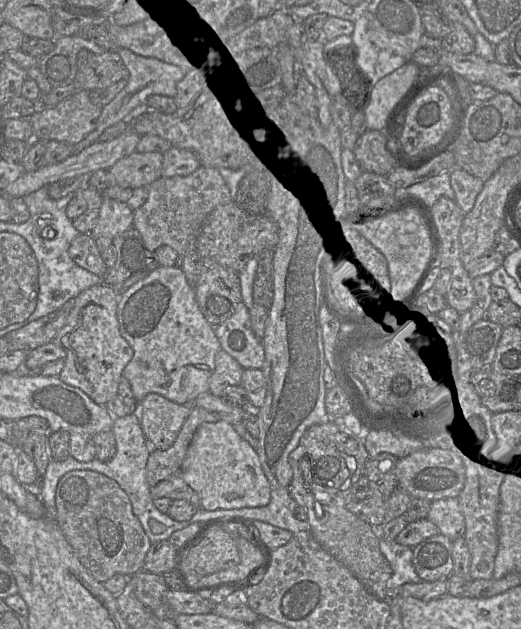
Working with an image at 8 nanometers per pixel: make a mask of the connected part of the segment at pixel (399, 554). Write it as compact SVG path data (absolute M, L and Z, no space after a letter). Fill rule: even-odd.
M381 538L380 550L392 568L388 583L388 600L404 584L422 581L412 563L413 548L401 545L395 540Z

